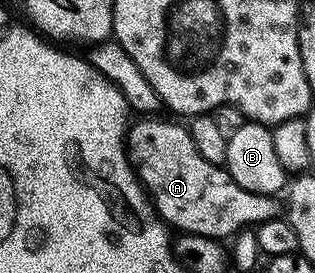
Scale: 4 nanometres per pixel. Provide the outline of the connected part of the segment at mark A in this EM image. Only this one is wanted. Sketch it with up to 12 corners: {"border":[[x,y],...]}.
{"border":[[146,115],[125,147],[171,230],[230,239],[279,216]]}

